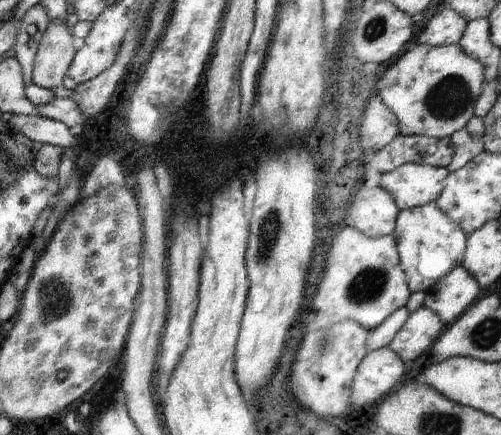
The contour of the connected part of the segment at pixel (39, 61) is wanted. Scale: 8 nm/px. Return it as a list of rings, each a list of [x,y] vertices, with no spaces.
[[[58,21],[48,23],[34,57],[34,85],[48,90],[63,85],[76,55],[76,49],[72,45],[74,40],[71,26],[66,27]]]

